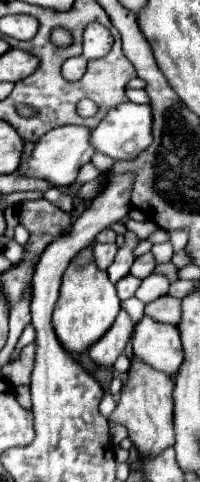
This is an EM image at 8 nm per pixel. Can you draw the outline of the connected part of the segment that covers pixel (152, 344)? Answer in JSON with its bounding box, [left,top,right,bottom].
[130,316,184,374]

